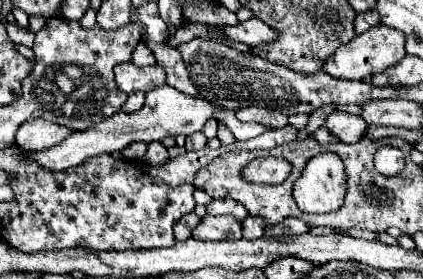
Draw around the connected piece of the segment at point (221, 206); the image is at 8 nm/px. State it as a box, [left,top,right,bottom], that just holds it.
[209,199,249,221]

